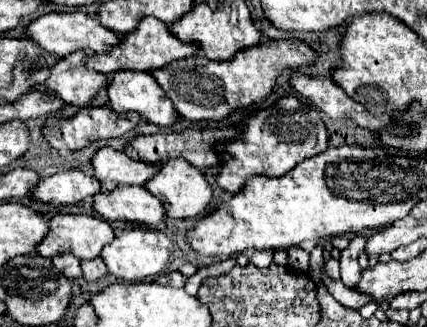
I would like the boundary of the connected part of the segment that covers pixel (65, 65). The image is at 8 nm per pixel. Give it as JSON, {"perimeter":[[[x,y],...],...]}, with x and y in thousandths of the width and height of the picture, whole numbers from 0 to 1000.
{"perimeter":[[[171,159],[152,177],[138,177],[115,202],[115,239],[101,251],[105,275],[138,294],[152,318],[204,324],[227,275],[251,263],[251,232],[199,208],[199,183],[213,159]]]}

